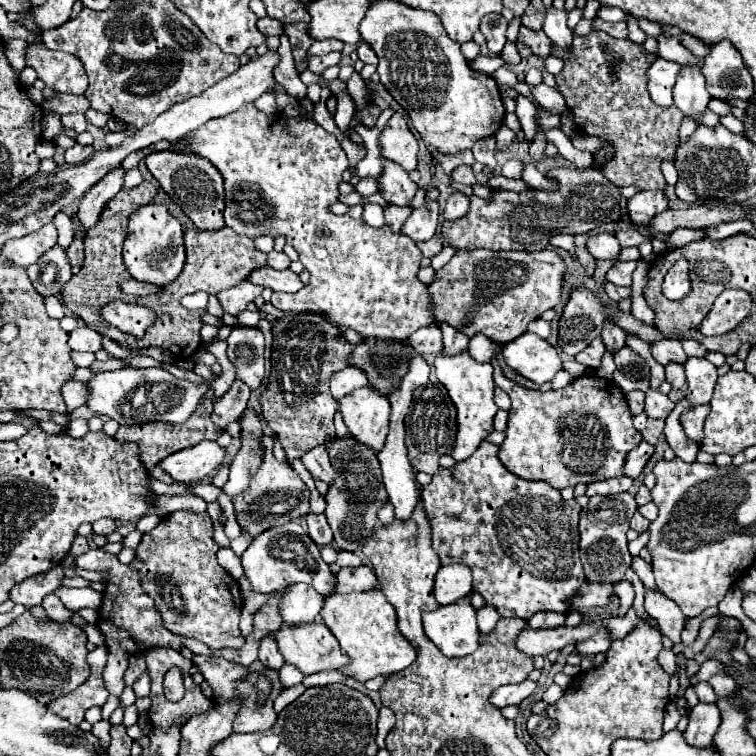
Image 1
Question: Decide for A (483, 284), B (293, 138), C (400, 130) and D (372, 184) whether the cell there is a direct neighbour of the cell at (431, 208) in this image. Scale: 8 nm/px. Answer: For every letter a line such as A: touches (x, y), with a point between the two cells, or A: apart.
A: apart
B: touches (408, 237)
C: apart
D: apart

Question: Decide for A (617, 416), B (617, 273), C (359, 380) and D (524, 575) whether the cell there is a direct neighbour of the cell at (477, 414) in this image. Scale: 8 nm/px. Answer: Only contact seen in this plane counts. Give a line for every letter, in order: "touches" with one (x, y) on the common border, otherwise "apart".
A: touches (493, 374)
B: apart
C: apart
D: touches (473, 452)

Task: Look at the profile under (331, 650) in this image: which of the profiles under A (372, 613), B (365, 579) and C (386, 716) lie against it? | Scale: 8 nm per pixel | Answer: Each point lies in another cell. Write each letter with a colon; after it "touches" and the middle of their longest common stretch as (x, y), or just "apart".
A: touches (338, 642)
B: apart
C: apart

